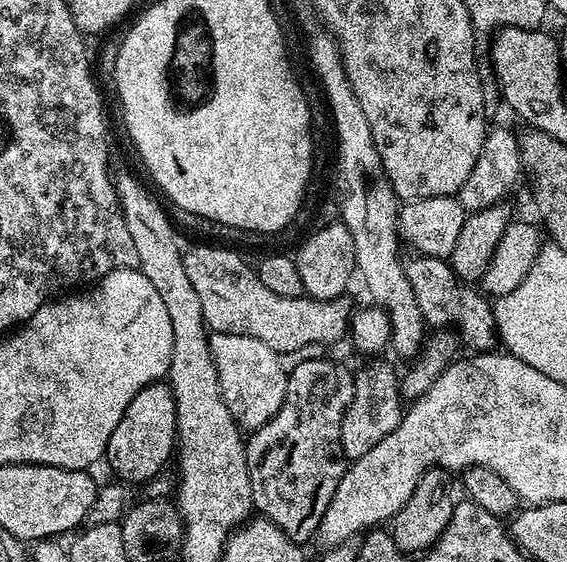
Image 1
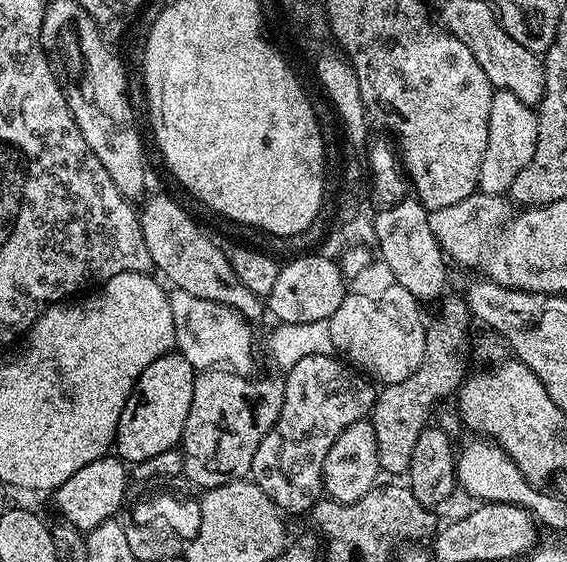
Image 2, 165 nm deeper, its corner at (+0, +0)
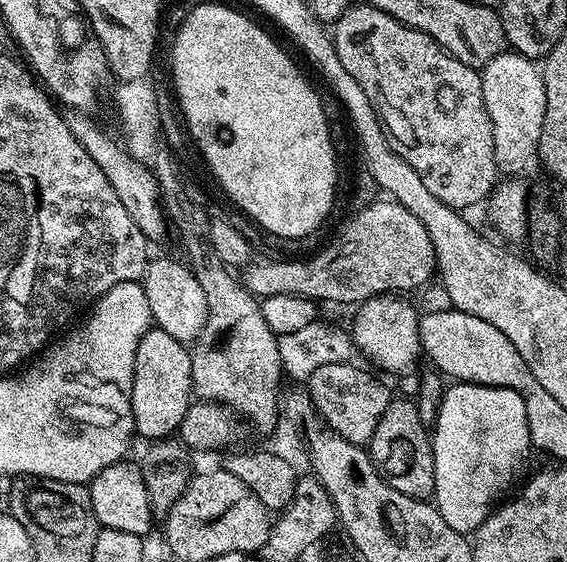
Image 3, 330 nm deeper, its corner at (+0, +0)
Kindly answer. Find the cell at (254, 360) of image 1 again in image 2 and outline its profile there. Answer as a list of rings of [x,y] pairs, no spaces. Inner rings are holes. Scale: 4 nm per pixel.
[[[179,290],[173,291],[168,297],[170,310],[174,314],[174,348],[180,355],[190,362],[190,366],[197,370],[224,369],[235,372],[240,376],[251,377],[256,364],[256,348],[252,345],[253,325],[244,319],[244,315],[228,304],[219,304],[206,298],[194,298],[194,294],[186,294]]]

